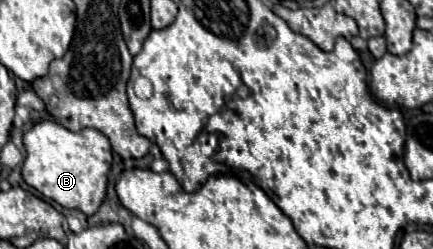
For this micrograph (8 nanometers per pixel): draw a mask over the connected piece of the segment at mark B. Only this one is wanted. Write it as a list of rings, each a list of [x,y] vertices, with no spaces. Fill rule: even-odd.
[[[39,122],[25,136],[23,146],[27,150],[23,162],[23,180],[41,192],[45,198],[55,200],[63,208],[79,210],[85,216],[93,216],[105,200],[109,170],[113,164],[111,144],[95,128],[69,132],[57,122]]]

